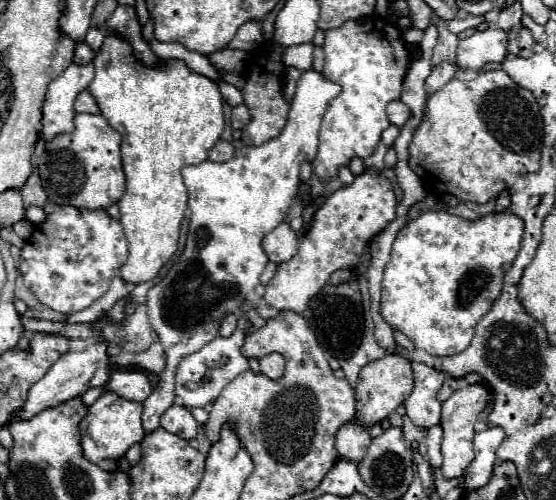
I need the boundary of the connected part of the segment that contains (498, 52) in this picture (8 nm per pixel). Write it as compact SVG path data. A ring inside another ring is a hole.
M495 26L475 32L457 46L457 66L481 70L489 62L503 62L507 56L507 32Z

